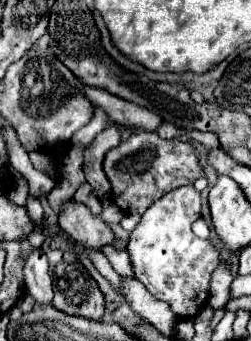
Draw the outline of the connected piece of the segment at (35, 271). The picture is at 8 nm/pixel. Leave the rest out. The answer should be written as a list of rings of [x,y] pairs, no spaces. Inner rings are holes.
[[[33,250],[33,254],[27,258],[23,280],[25,280],[27,294],[31,294],[37,304],[53,302],[53,286],[47,270],[47,256],[43,250]]]

